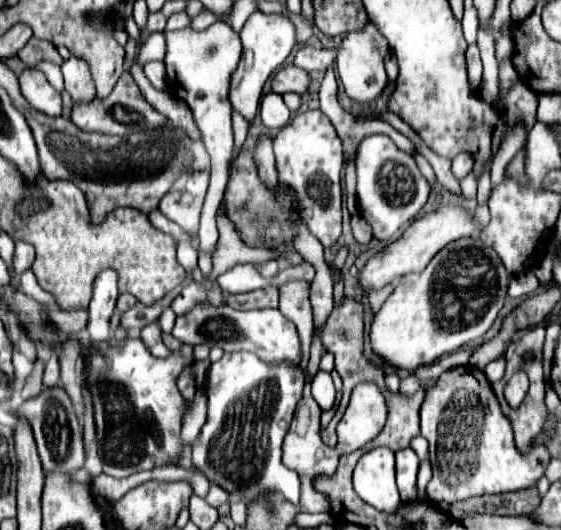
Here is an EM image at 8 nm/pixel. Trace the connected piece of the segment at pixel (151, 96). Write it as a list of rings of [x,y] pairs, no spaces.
[[[137,64],[131,66],[131,76],[135,78],[135,82],[137,82],[141,94],[145,96],[145,100],[149,104],[153,104],[157,112],[167,116],[167,120],[173,122],[175,126],[181,126],[183,130],[187,130],[191,140],[199,140],[199,130],[197,130],[195,122],[193,122],[191,110],[187,108],[187,104],[183,100],[179,100],[177,96],[171,96],[167,90],[153,88],[153,84],[145,78],[143,70]]]

